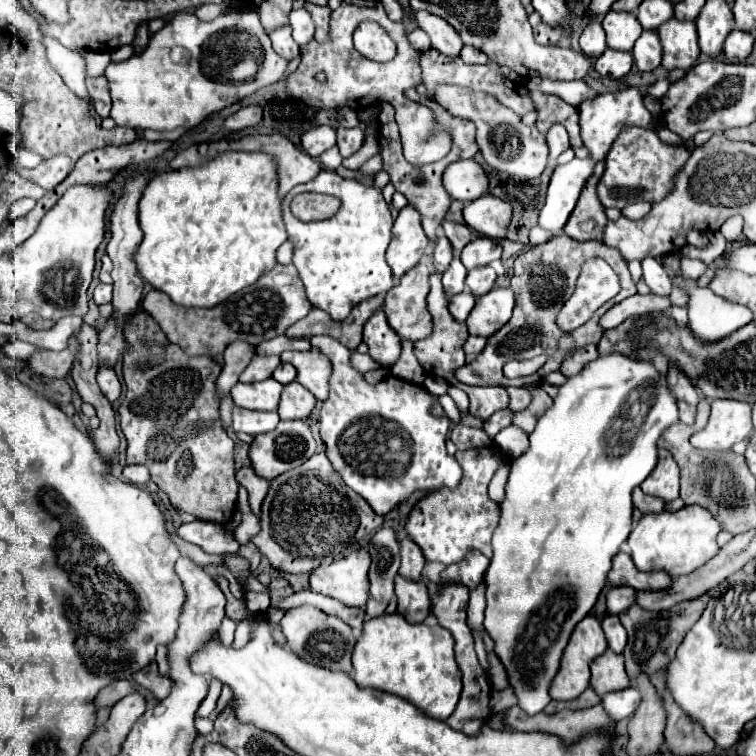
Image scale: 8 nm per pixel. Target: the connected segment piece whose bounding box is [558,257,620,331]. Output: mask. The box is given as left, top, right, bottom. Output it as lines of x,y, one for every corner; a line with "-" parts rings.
588,259
582,265
576,291
558,315
558,325
564,331
574,331
576,327
584,325
596,309
616,297
618,291
620,283
614,269
604,259

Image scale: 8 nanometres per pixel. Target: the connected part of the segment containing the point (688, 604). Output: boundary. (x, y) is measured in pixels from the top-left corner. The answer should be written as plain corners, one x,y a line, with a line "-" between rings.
702,595
698,599
690,599
690,601
682,601
666,611
646,611
638,605
632,605
630,609
620,613
620,621
624,625
624,629
628,631
628,645
624,649
624,657
626,657
626,671
628,677
634,679
638,673
654,673
658,669
666,669
666,665
674,659
674,653
678,649
678,645
682,643
684,635
688,633
688,629
698,621
698,617
702,615
702,611
706,609
710,595

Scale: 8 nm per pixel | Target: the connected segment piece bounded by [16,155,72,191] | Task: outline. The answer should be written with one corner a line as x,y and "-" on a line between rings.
56,155
56,157
52,157
52,159
42,161
42,163
40,163
38,167
34,167
34,169
24,169
24,167
20,167
20,169
16,169
16,171
18,171
22,177
38,183
42,189
50,191
50,189
54,189
58,183
62,183
62,181
68,177
68,173
72,171
72,161
70,161
66,155

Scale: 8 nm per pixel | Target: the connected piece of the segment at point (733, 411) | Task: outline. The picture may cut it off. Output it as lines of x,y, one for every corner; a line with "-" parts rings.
732,399
712,401
708,423
702,431
690,437
690,443
698,449
732,449
734,443
746,439
752,431
750,405

